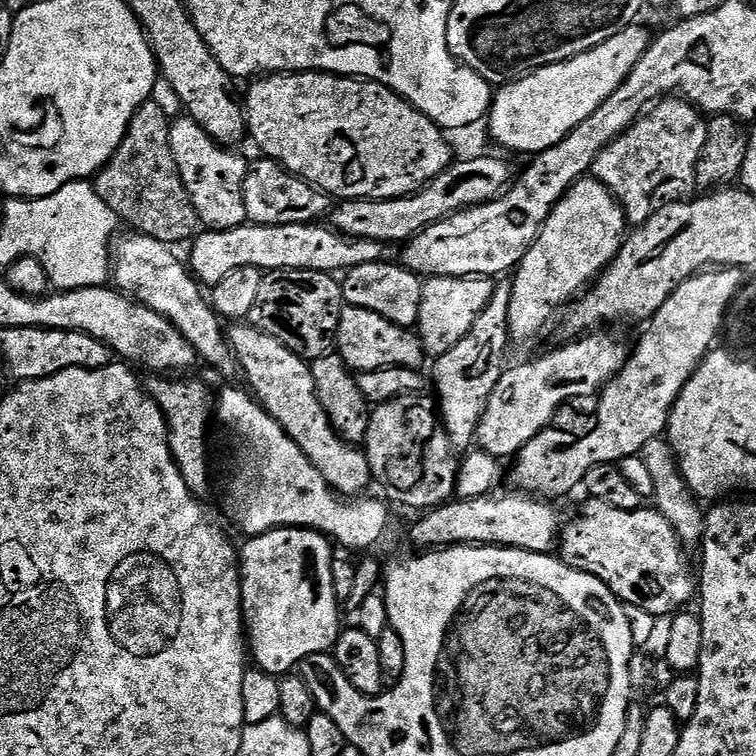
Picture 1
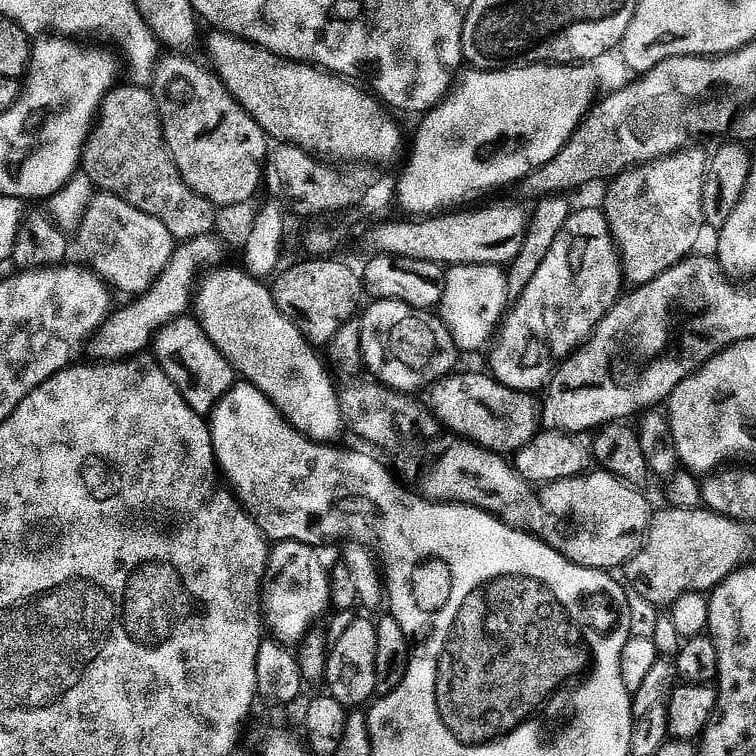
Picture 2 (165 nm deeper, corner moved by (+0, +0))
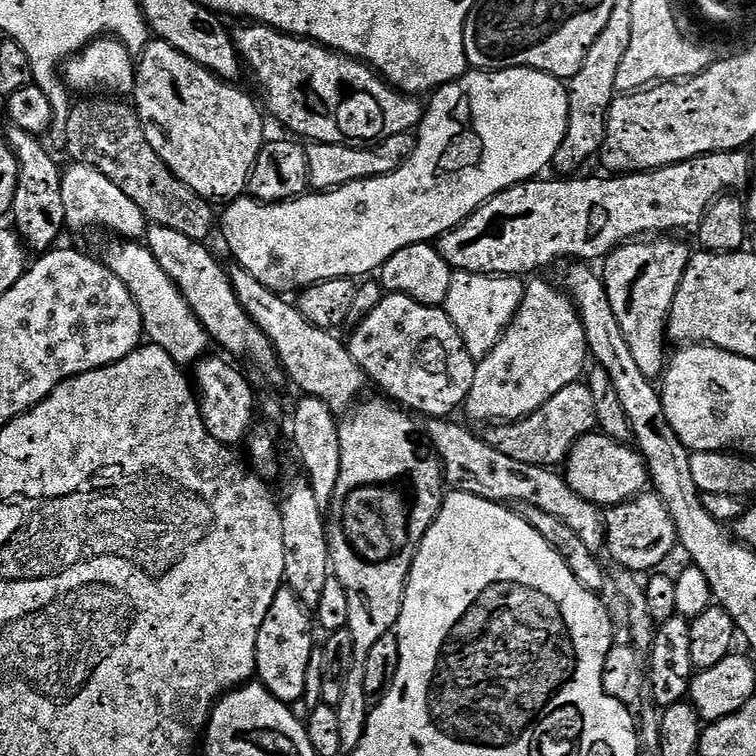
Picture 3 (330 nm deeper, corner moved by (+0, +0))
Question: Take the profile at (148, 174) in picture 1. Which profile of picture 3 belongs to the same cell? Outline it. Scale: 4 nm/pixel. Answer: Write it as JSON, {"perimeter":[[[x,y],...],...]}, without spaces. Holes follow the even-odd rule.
{"perimeter":[[[100,98],[81,99],[84,101],[73,106],[72,113],[64,124],[64,140],[68,143],[71,159],[77,164],[97,168],[102,174],[106,174],[106,178],[110,178],[110,182],[114,182],[114,186],[118,186],[118,190],[122,190],[122,194],[126,194],[126,198],[130,198],[130,202],[134,202],[134,206],[142,210],[144,219],[149,225],[166,226],[170,230],[178,230],[178,234],[186,234],[186,238],[207,241],[212,227],[215,224],[217,227],[218,224],[217,213],[216,216],[212,213],[213,205],[194,190],[190,190],[190,186],[186,186],[186,182],[179,180],[168,169],[166,162],[162,162],[158,154],[154,154],[154,146],[146,142],[146,130],[142,130],[140,116],[131,103],[119,104],[121,101],[116,98],[96,99]]]}

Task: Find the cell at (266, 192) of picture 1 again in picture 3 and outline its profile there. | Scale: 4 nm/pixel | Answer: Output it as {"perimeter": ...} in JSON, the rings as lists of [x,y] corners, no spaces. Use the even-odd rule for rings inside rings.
{"perimeter":[[[403,132],[387,137],[375,146],[353,146],[351,144],[318,144],[309,143],[304,152],[309,163],[309,180],[316,192],[333,192],[336,188],[350,182],[369,180],[375,176],[385,176],[398,170],[414,154],[416,138],[412,132]]]}

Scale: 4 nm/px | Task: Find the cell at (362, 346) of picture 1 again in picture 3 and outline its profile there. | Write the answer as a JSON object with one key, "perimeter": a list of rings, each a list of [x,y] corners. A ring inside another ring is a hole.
{"perimeter":[[[388,294],[382,303],[374,306],[374,310],[361,324],[355,325],[353,332],[356,333],[352,340],[347,341],[348,351],[364,371],[365,377],[371,383],[373,380],[385,392],[385,397],[393,396],[388,398],[397,405],[413,413],[421,412],[424,418],[448,418],[459,404],[461,407],[467,401],[470,386],[474,386],[477,361],[472,359],[464,339],[458,334],[454,322],[450,322],[443,307],[420,304],[409,296]]]}

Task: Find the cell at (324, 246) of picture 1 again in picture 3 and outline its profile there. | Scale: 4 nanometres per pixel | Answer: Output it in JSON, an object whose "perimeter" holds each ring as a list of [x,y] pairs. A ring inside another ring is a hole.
{"perimeter":[[[744,150],[711,152],[649,172],[528,180],[525,184],[515,184],[505,192],[500,192],[494,199],[486,201],[477,212],[467,216],[457,228],[452,228],[439,237],[438,247],[442,258],[446,258],[446,262],[455,271],[473,272],[483,276],[524,278],[527,277],[527,272],[536,272],[539,268],[562,259],[563,256],[572,256],[568,258],[575,258],[580,262],[596,262],[592,260],[600,262],[616,248],[637,238],[648,238],[653,234],[695,233],[704,215],[708,213],[708,207],[719,196],[740,190],[736,188],[744,190],[749,187],[752,160],[748,154]]]}

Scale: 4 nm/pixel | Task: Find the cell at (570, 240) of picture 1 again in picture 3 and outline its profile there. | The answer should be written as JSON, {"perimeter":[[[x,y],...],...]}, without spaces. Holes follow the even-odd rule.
{"perimeter":[[[536,280],[525,287],[515,320],[504,331],[494,350],[477,363],[474,386],[470,386],[466,401],[472,419],[492,420],[488,422],[521,420],[554,398],[558,390],[581,379],[584,363],[590,360],[586,330],[573,297],[557,288],[544,280]]]}

